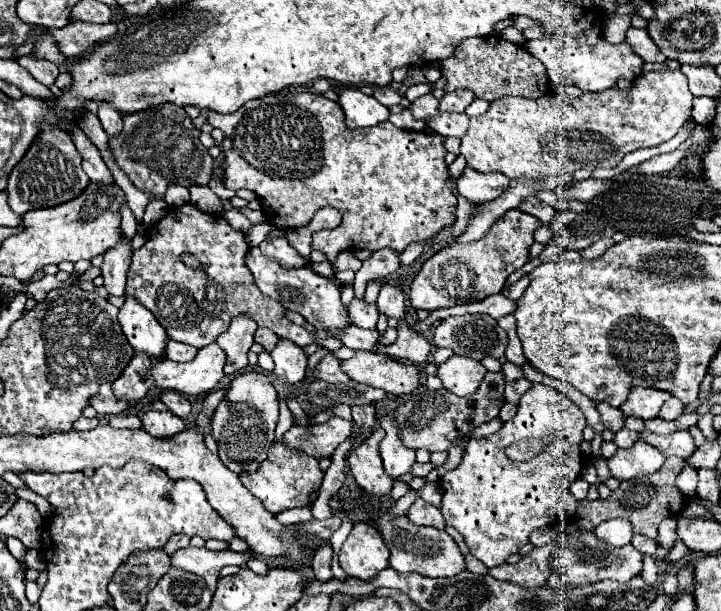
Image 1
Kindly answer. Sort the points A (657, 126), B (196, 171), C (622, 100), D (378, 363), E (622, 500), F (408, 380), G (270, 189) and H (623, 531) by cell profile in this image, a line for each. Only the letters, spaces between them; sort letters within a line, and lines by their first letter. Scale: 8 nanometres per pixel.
A C
B
D F
E
G
H

